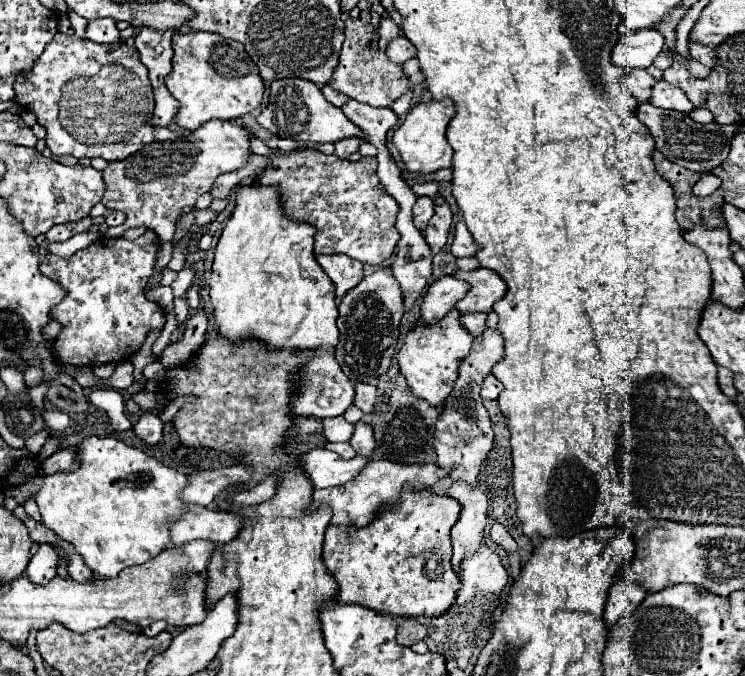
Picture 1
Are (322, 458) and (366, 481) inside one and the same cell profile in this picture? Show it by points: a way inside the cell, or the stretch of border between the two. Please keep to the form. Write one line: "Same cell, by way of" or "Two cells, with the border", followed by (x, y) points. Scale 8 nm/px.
Two cells, with the border (315, 490), (345, 485), (348, 481), (355, 479), (371, 460)

